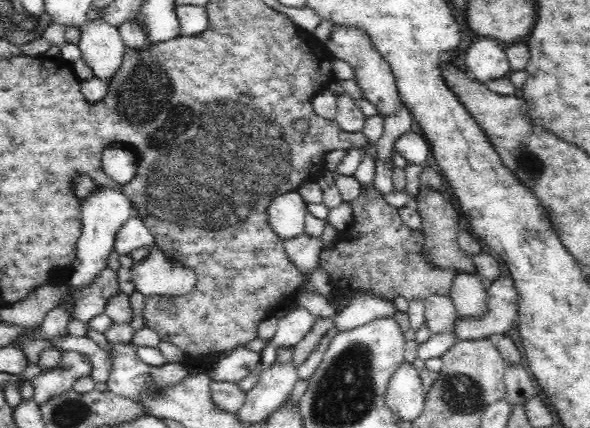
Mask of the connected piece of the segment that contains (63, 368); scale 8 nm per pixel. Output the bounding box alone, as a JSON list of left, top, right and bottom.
[33,351,91,405]

